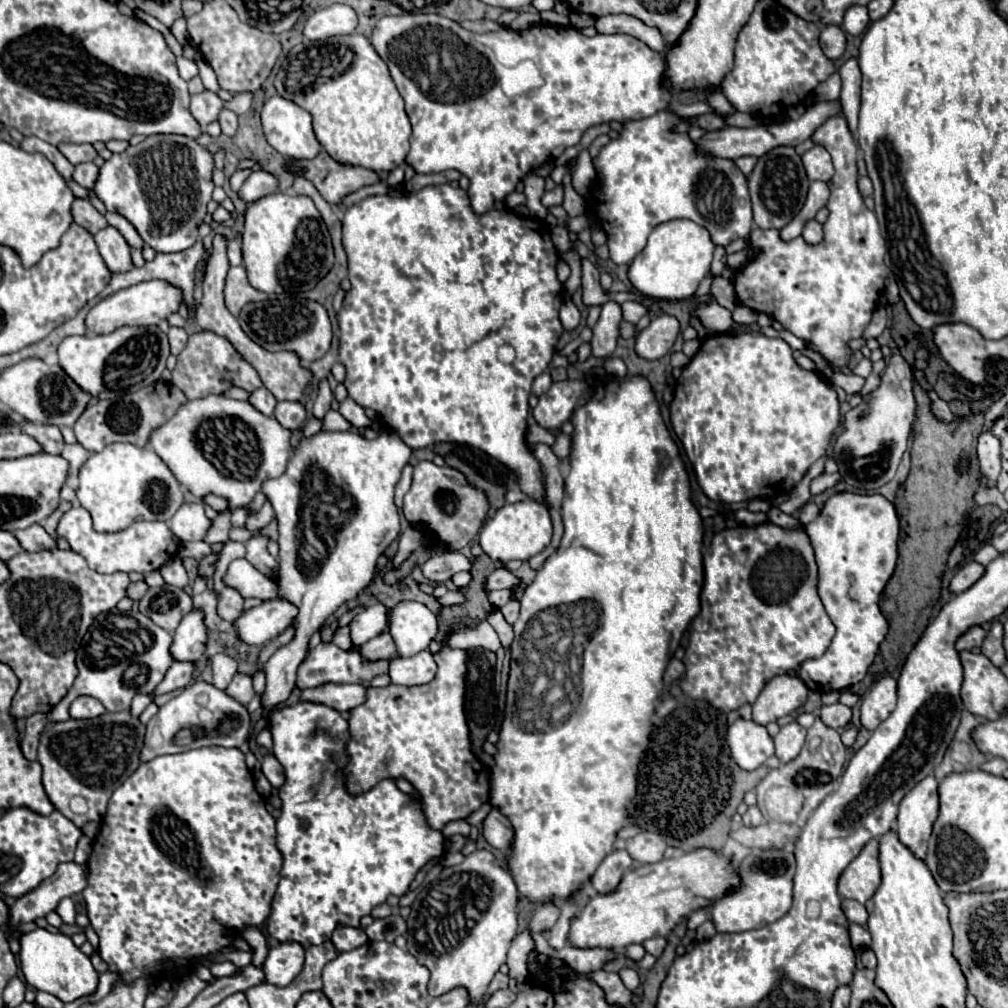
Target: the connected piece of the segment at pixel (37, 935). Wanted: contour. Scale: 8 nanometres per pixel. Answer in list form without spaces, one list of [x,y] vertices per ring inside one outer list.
[[[34,929],[20,939],[20,967],[26,983],[38,991],[56,995],[62,1003],[72,1003],[80,997],[92,995],[98,987],[98,971],[70,937],[62,933],[48,933],[46,929]]]

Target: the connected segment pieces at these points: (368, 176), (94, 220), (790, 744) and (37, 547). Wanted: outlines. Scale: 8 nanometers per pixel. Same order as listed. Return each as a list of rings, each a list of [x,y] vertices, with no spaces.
[[[320,151],[314,159],[292,159],[288,161],[288,169],[294,175],[306,175],[328,203],[338,203],[346,193],[380,181],[374,171],[342,165],[326,151]]]
[[[74,197],[74,203],[72,203],[72,217],[78,225],[86,227],[92,235],[98,233],[102,227],[106,227],[106,219],[102,213],[98,213],[86,199],[80,199],[80,197]]]
[[[796,721],[780,727],[780,733],[774,737],[774,745],[776,745],[776,757],[780,763],[788,763],[792,761],[806,739],[806,729],[800,727]]]
[[[30,525],[28,529],[14,531],[14,537],[26,551],[42,551],[42,549],[54,549],[56,541],[50,537],[40,525]]]

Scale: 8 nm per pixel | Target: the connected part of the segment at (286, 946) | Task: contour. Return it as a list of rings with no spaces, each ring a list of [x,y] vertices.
[[[294,941],[272,945],[262,963],[266,983],[278,987],[290,985],[304,967],[304,953],[304,947]]]

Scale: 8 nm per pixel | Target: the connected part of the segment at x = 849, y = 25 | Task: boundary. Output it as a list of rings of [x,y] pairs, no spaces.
[[[852,5],[846,15],[844,15],[844,31],[850,35],[860,35],[866,31],[866,27],[870,25],[870,17],[868,17],[868,9],[864,5]]]

